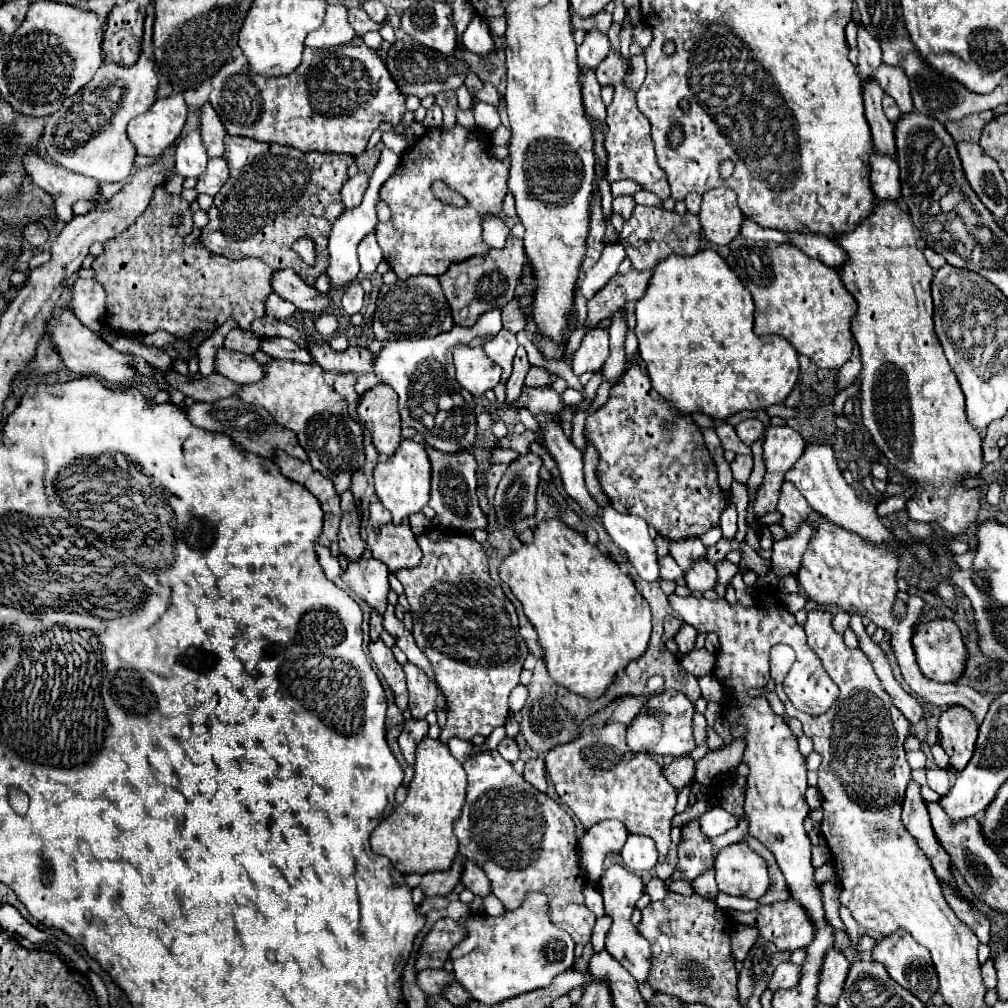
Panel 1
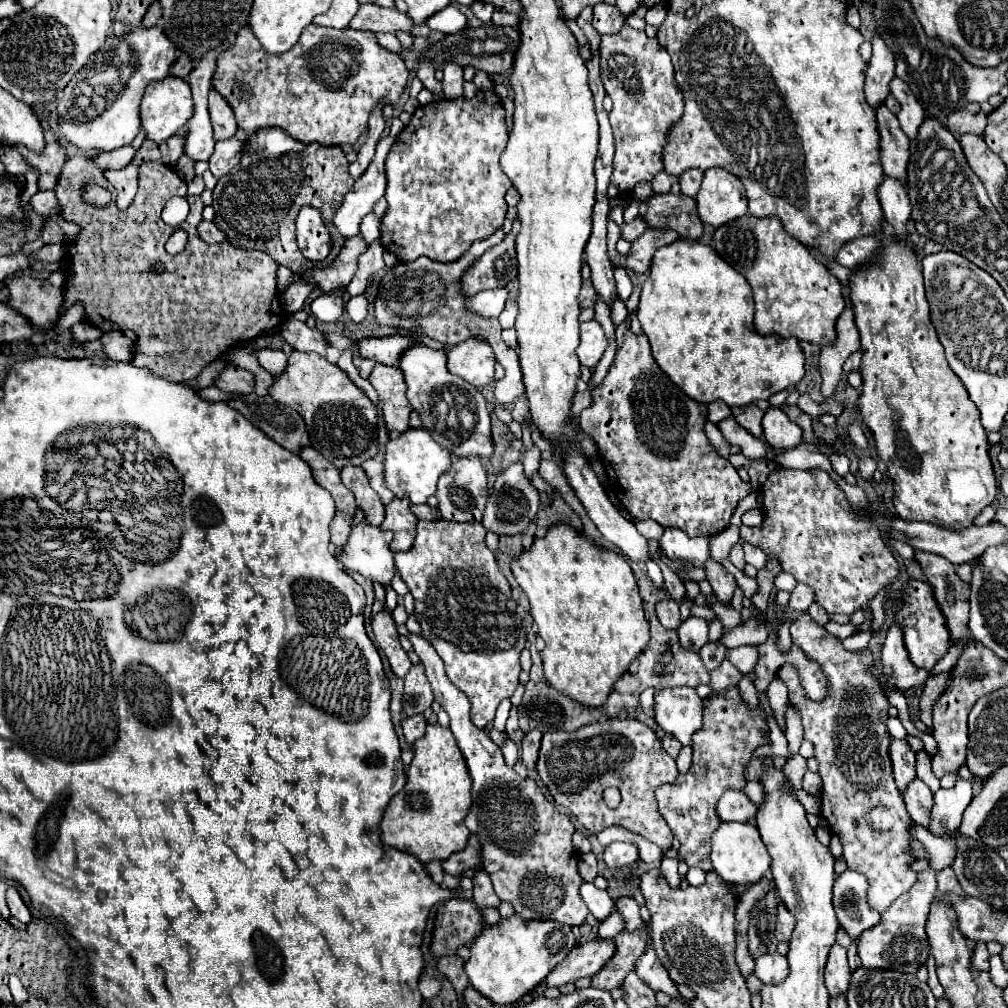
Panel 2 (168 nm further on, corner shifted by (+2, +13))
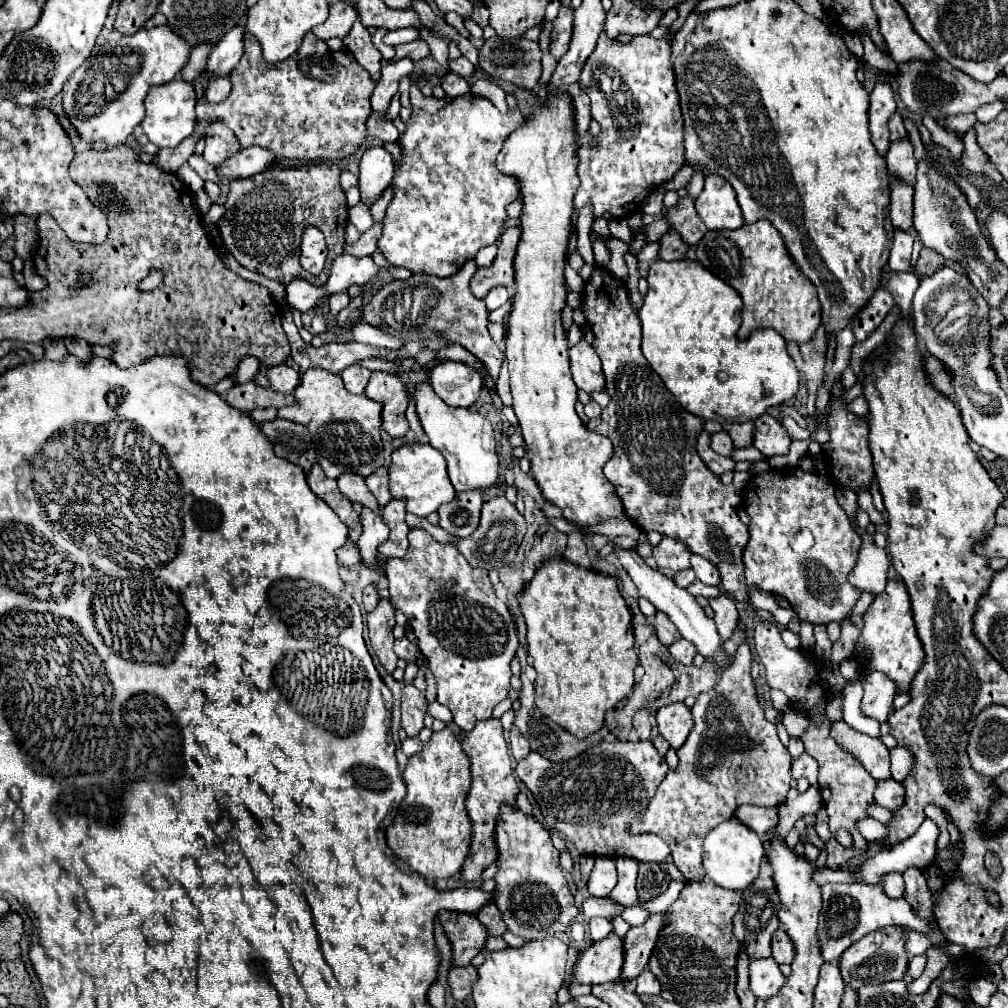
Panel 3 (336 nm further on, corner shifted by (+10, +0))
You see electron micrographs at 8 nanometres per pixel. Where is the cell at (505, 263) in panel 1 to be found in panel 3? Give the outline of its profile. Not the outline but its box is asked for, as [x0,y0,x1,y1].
[470,228,520,298]

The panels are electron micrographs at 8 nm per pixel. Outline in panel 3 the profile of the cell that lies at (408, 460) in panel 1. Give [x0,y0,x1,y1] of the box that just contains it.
[388,444,454,516]

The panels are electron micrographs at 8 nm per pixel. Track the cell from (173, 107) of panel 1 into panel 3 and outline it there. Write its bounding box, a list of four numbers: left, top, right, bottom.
[140,80,196,148]

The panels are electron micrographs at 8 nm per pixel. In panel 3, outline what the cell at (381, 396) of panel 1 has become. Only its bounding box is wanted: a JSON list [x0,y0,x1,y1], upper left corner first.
[364,372,408,438]

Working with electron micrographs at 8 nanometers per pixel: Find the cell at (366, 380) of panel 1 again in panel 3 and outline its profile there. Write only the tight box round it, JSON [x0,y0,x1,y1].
[342,366,370,394]

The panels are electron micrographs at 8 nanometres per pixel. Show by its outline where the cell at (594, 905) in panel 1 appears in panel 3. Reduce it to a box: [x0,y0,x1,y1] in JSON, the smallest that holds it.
[590,916,612,942]

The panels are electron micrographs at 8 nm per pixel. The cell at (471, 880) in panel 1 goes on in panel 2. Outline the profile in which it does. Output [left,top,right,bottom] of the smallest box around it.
[474,871,500,909]

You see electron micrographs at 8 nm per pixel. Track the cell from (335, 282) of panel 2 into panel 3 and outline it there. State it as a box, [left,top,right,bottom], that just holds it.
[344,224,382,258]

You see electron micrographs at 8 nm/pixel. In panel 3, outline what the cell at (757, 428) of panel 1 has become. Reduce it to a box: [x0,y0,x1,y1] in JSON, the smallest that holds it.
[724,422,754,448]

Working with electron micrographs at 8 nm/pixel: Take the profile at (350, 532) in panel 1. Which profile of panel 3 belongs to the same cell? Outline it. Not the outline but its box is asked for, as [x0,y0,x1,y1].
[338,474,380,510]

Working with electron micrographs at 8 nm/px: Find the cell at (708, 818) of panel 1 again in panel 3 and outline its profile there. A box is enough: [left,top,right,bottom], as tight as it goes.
[734,804,778,836]

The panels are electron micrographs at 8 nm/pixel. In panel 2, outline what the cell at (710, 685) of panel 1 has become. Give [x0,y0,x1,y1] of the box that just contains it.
[678,617,708,651]

